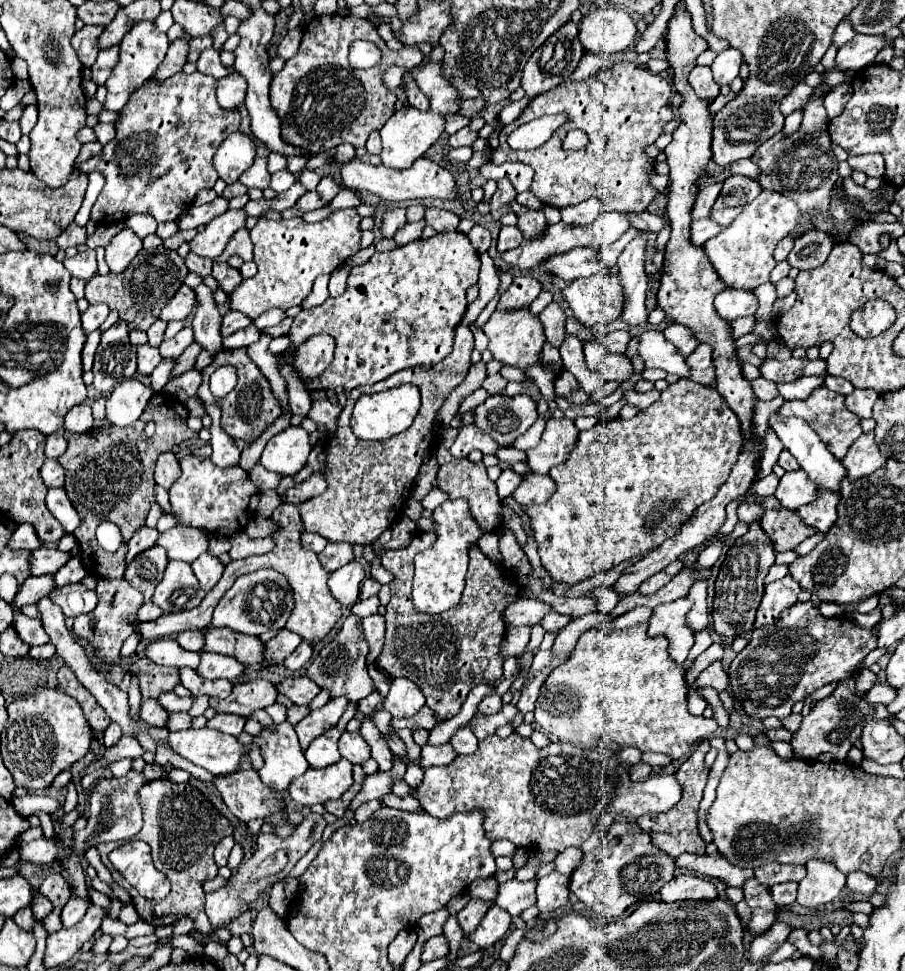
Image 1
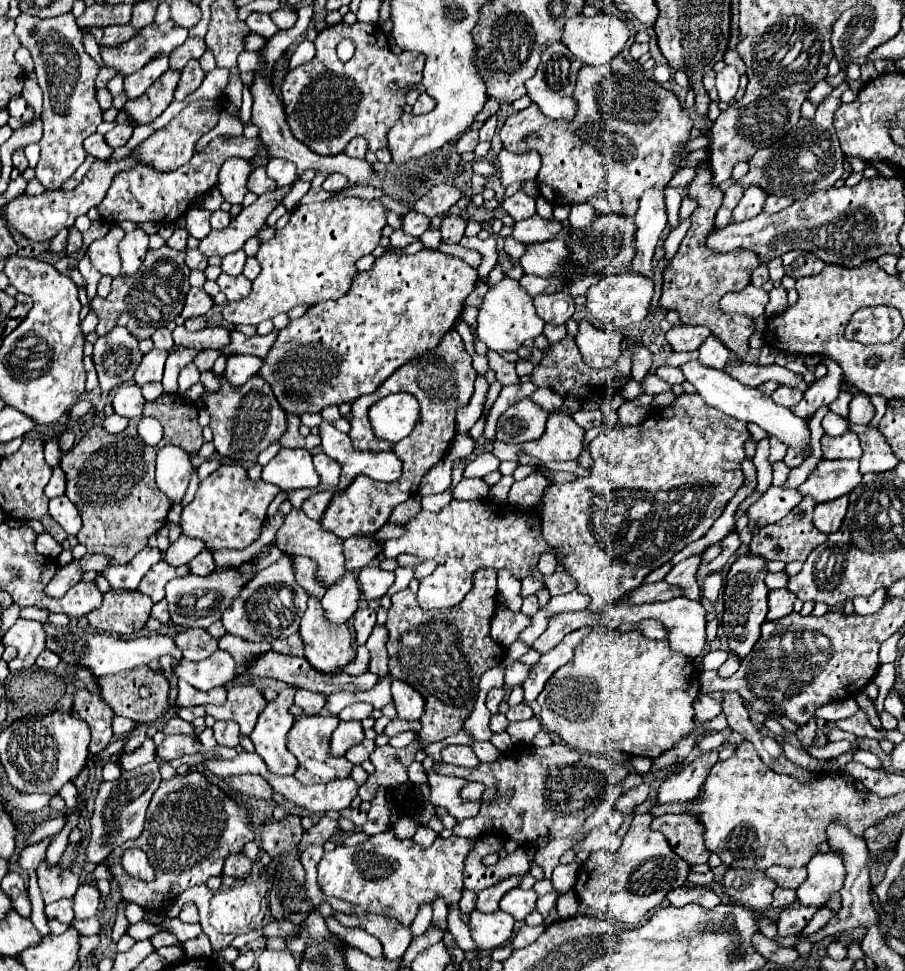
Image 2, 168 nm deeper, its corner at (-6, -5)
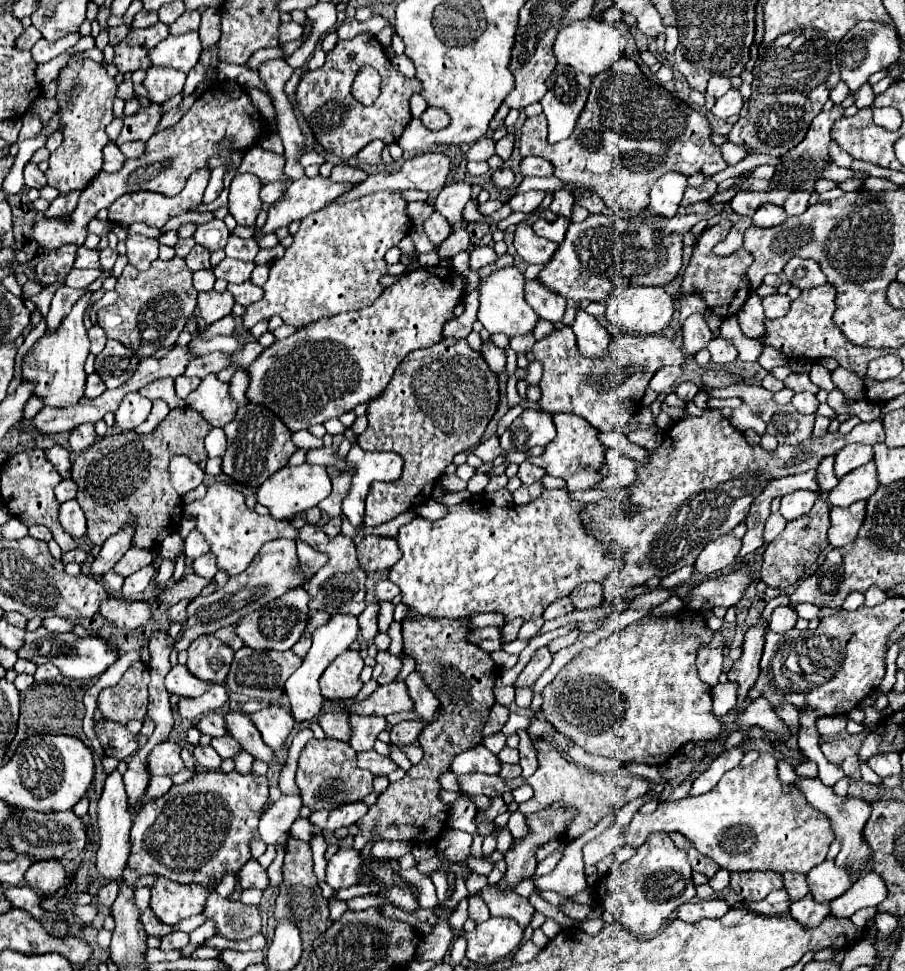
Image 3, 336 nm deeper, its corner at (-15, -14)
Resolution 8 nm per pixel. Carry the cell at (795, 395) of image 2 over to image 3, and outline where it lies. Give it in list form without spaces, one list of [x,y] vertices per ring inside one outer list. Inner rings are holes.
[[[796,393],[796,395],[792,397],[792,405],[796,407],[796,411],[800,411],[800,413],[804,413],[804,415],[810,415],[810,413],[816,411],[818,399],[816,399],[816,395],[812,395],[812,393]]]

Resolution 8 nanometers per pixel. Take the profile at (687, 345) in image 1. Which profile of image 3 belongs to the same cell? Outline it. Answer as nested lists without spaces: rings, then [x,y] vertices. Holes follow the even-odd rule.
[[[700,313],[688,317],[682,325],[682,331],[684,331],[684,351],[688,351],[690,355],[696,355],[698,351],[706,349],[712,339],[712,331],[708,329]]]

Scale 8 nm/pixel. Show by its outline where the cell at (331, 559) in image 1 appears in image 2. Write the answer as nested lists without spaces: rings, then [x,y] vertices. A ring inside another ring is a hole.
[[[365,534],[347,538],[343,546],[345,546],[345,568],[351,572],[361,570],[371,560],[375,560],[379,552],[383,552],[383,544],[377,542],[375,536],[365,536]]]

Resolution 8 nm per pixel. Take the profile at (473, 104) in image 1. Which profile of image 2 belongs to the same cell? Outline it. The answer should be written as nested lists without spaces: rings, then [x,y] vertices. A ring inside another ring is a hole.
[[[489,98],[489,100],[487,100],[487,104],[485,104],[485,108],[477,114],[477,122],[485,122],[485,120],[487,120],[487,118],[491,118],[497,110],[499,110],[499,102],[497,102],[495,98]]]

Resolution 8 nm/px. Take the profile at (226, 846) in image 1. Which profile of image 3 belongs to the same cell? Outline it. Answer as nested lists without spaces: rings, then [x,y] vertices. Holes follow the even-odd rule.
[[[250,859],[248,863],[244,863],[244,867],[238,871],[238,877],[240,877],[242,889],[256,887],[264,891],[268,887],[268,873],[256,859]]]

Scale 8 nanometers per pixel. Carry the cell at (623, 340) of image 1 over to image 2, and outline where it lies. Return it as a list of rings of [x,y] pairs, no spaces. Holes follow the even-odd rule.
[[[645,346],[633,348],[633,380],[643,380],[653,366],[653,354]]]

